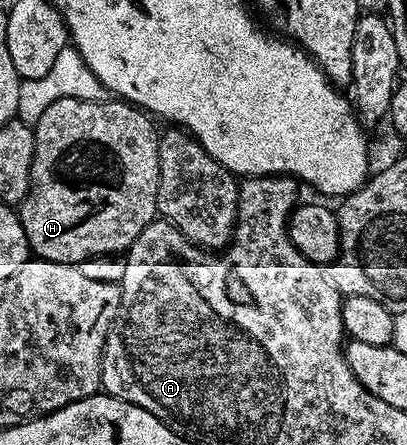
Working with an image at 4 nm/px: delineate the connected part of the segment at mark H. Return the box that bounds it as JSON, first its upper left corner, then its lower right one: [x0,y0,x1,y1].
[18,99,161,265]

